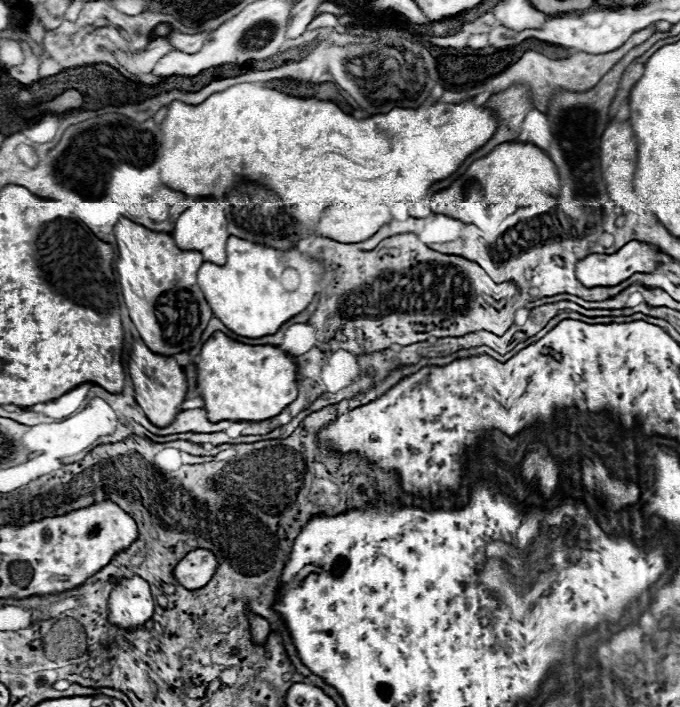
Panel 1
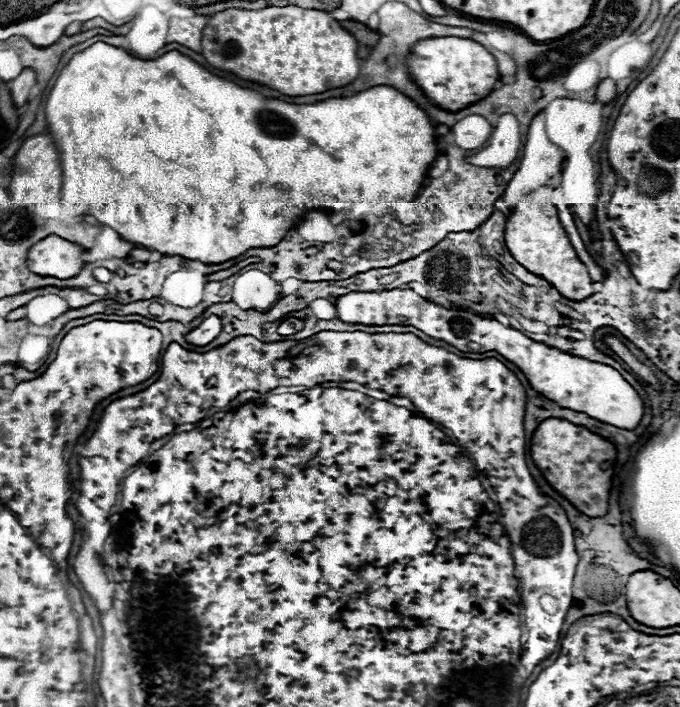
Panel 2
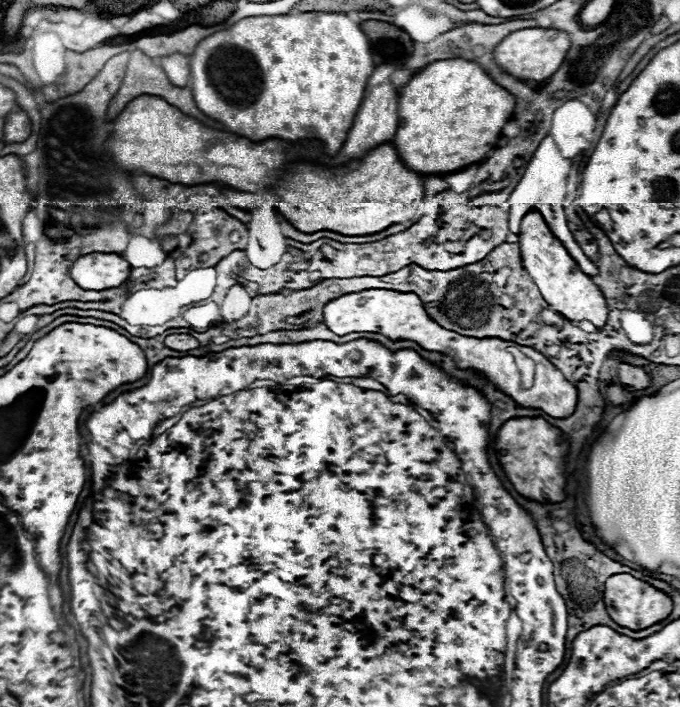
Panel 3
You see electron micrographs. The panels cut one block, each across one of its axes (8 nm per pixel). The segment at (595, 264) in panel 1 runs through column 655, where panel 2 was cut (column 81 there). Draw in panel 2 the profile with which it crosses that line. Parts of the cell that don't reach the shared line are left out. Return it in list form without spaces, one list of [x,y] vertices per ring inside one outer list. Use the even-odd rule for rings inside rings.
[[[48,236],[40,240],[28,254],[28,268],[38,276],[50,278],[72,278],[84,268],[82,254],[86,250],[74,242],[62,240],[58,236]]]

